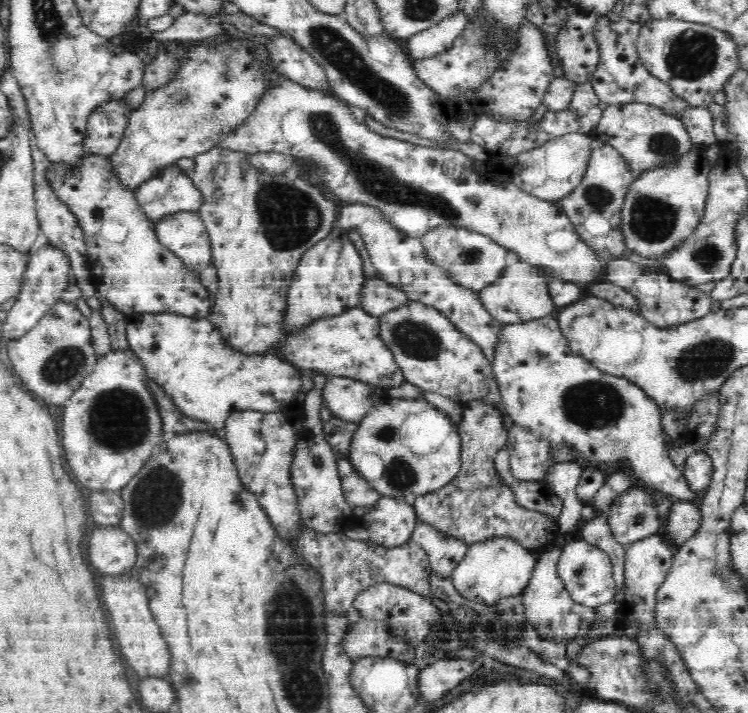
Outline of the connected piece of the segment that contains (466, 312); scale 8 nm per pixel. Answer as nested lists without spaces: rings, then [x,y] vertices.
[[[354,202],[342,207],[336,222],[340,229],[353,230],[362,237],[374,268],[379,272],[379,279],[396,286],[410,297],[414,303],[422,303],[436,308],[450,321],[479,344],[492,359],[494,344],[498,342],[498,328],[501,323],[488,313],[478,294],[456,285],[446,275],[446,271],[435,266],[428,258],[419,239],[410,238],[404,231],[399,231],[380,210],[364,202]]]

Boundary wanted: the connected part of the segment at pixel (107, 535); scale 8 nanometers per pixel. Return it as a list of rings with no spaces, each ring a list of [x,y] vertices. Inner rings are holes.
[[[96,527],[89,538],[90,562],[98,572],[106,574],[106,576],[130,574],[136,564],[138,553],[137,544],[132,540],[132,537],[121,528],[105,530],[104,528]]]

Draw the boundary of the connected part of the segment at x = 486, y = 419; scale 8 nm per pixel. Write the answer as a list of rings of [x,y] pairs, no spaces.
[[[474,401],[464,405],[463,419],[457,427],[462,445],[461,471],[445,487],[416,497],[413,507],[419,522],[468,546],[488,539],[510,537],[538,555],[558,548],[556,539],[562,533],[558,519],[520,506],[512,491],[502,485],[500,477],[495,473],[495,456],[504,448],[507,440],[507,426],[502,410]]]

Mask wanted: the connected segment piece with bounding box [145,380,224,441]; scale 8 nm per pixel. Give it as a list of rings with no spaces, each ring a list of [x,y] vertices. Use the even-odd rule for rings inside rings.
[[[152,380],[145,382],[145,386],[154,399],[154,405],[156,405],[160,419],[162,419],[163,438],[165,441],[168,441],[173,436],[188,433],[208,433],[216,435],[220,439],[224,436],[223,428],[215,429],[207,422],[186,418],[186,416],[180,414],[172,404],[172,401],[170,401],[170,397]]]

